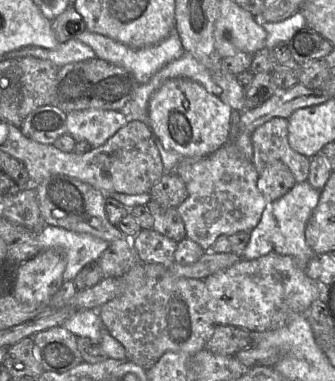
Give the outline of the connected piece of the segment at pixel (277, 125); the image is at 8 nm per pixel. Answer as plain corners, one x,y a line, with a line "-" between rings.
275,117
259,126
252,133
253,165
258,173
272,161
286,164
296,183
306,181
309,175
310,158
294,151
288,141
288,119

